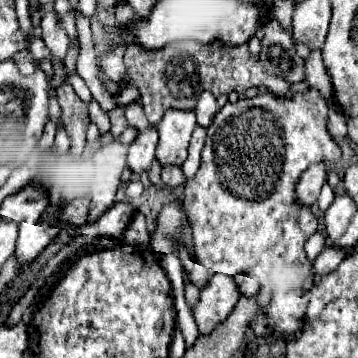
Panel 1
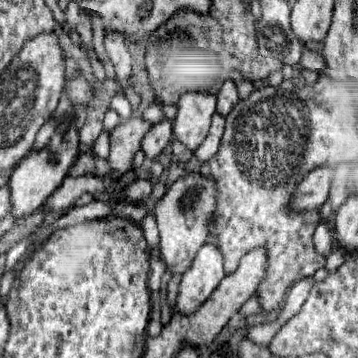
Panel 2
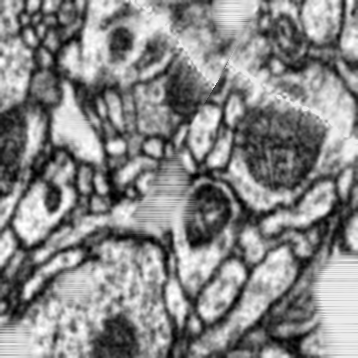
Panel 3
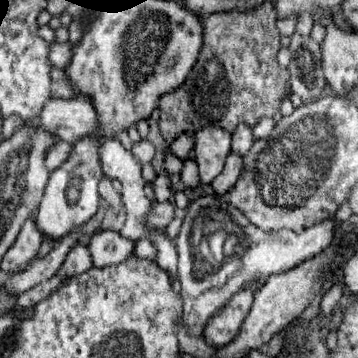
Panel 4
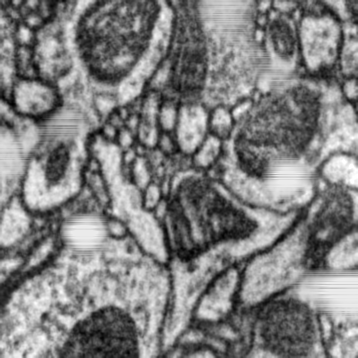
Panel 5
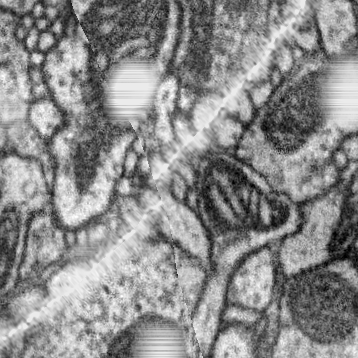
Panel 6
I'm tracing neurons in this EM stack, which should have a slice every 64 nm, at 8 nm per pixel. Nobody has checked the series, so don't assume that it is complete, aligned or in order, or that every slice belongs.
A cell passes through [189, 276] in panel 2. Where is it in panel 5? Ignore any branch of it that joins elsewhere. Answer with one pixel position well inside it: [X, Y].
[216, 305]

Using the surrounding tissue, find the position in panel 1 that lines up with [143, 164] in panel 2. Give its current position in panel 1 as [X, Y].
[128, 183]

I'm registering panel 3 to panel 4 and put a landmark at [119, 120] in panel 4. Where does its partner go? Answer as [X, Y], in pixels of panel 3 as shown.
[97, 118]

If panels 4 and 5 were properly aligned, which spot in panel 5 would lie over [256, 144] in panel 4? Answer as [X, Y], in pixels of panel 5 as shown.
[235, 122]

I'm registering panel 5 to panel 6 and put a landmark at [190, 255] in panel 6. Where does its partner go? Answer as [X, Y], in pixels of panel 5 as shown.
[160, 268]

